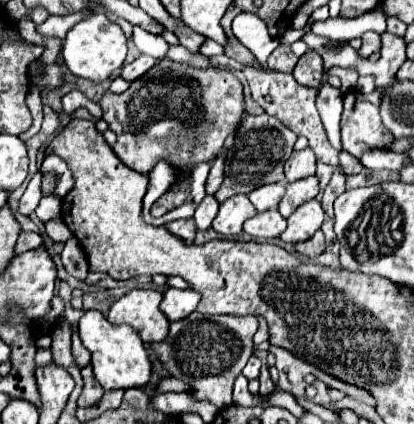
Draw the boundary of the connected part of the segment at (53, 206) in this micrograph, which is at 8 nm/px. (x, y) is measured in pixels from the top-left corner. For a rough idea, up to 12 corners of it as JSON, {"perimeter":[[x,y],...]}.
{"perimeter":[[44,196],[35,210],[41,222],[59,216],[62,199]]}

